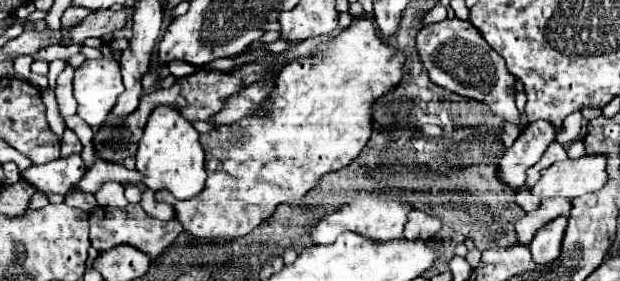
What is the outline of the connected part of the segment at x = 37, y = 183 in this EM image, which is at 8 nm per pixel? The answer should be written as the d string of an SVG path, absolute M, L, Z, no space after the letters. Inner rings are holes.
M68 156L52 160L42 166L34 164L22 172L22 178L36 190L66 194L68 190L76 188L84 174L86 174L84 160L80 156Z

